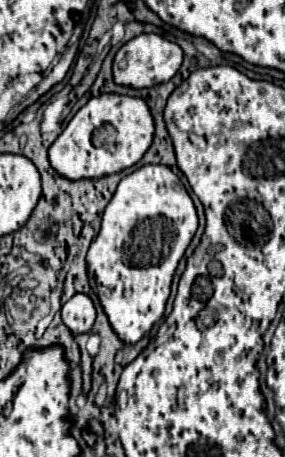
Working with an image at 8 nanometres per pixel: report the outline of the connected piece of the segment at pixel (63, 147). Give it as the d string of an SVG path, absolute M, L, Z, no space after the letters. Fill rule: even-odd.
M103 93L91 97L89 103L75 113L75 117L57 137L57 141L49 147L49 161L53 169L57 169L57 173L61 173L63 177L99 179L103 175L119 173L135 165L151 147L153 135L155 135L155 123L145 99L119 95L119 93ZM105 127L113 127L115 135L111 135L107 141L101 141L101 147L97 147L93 143L93 133Z

